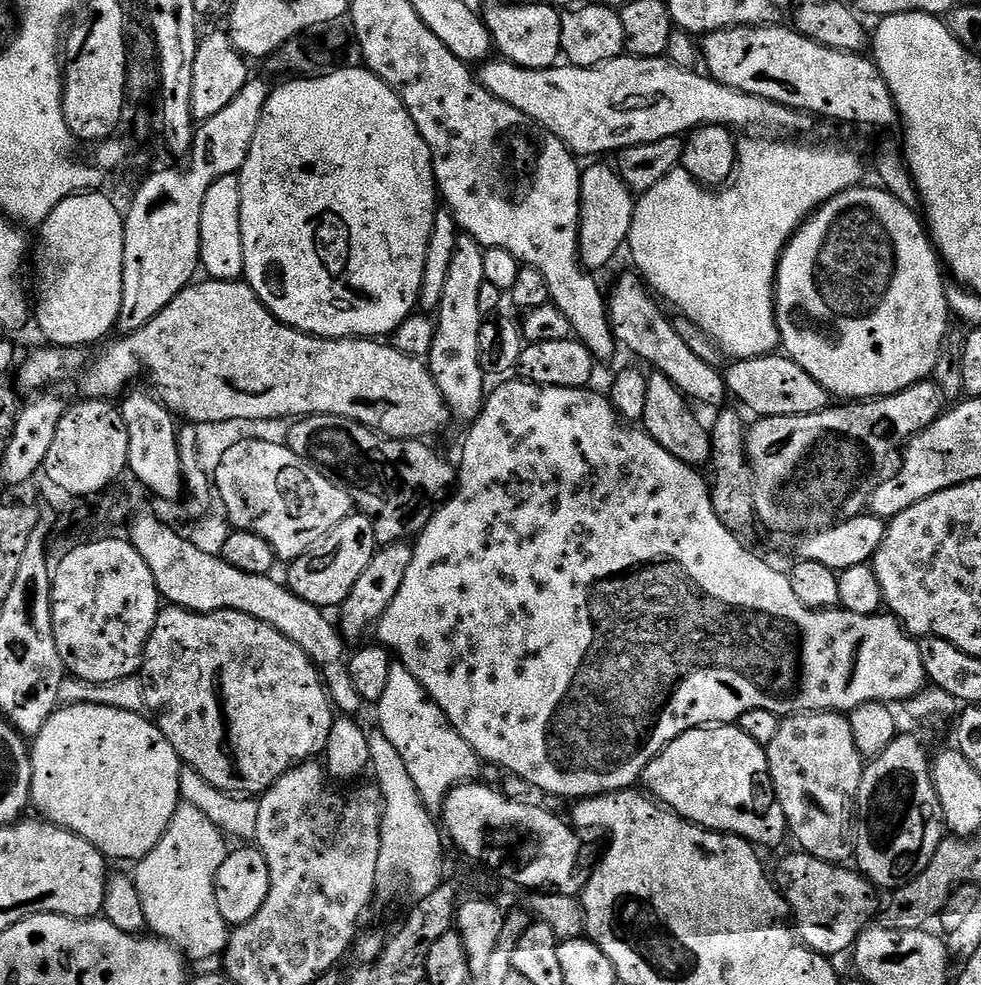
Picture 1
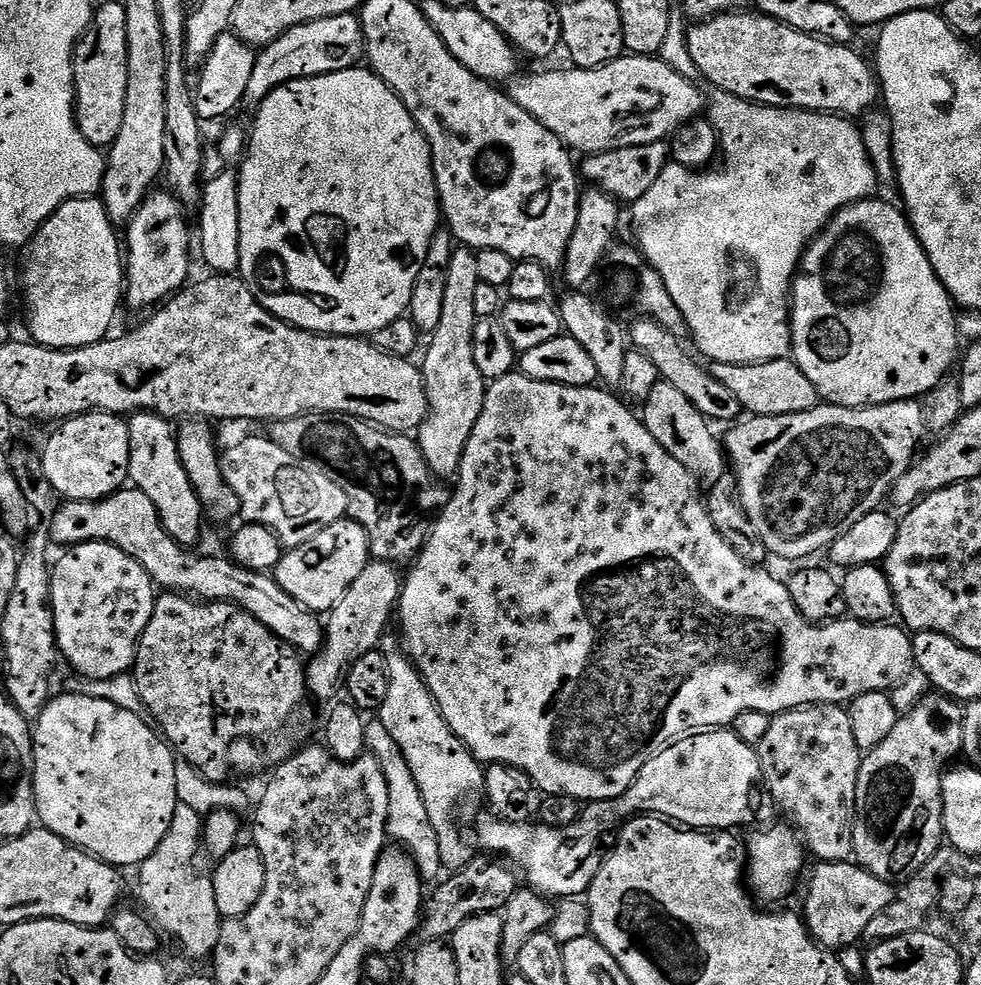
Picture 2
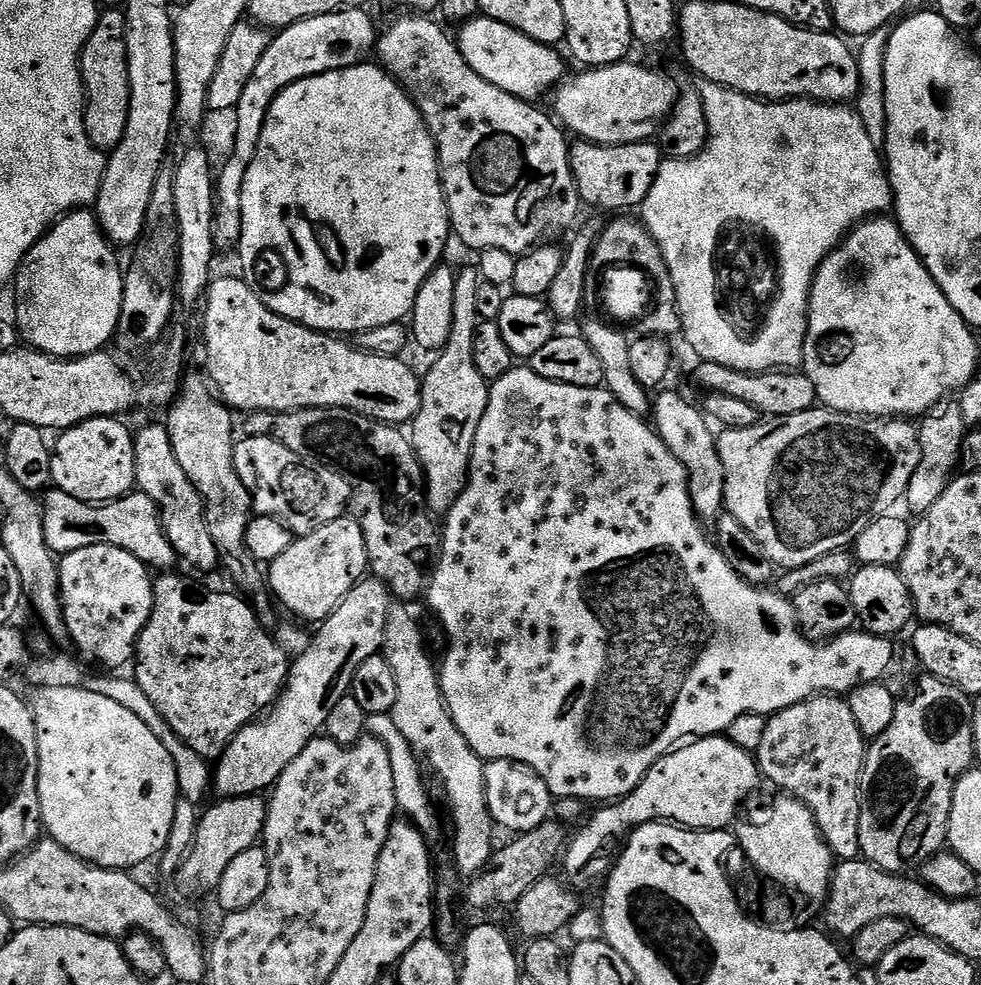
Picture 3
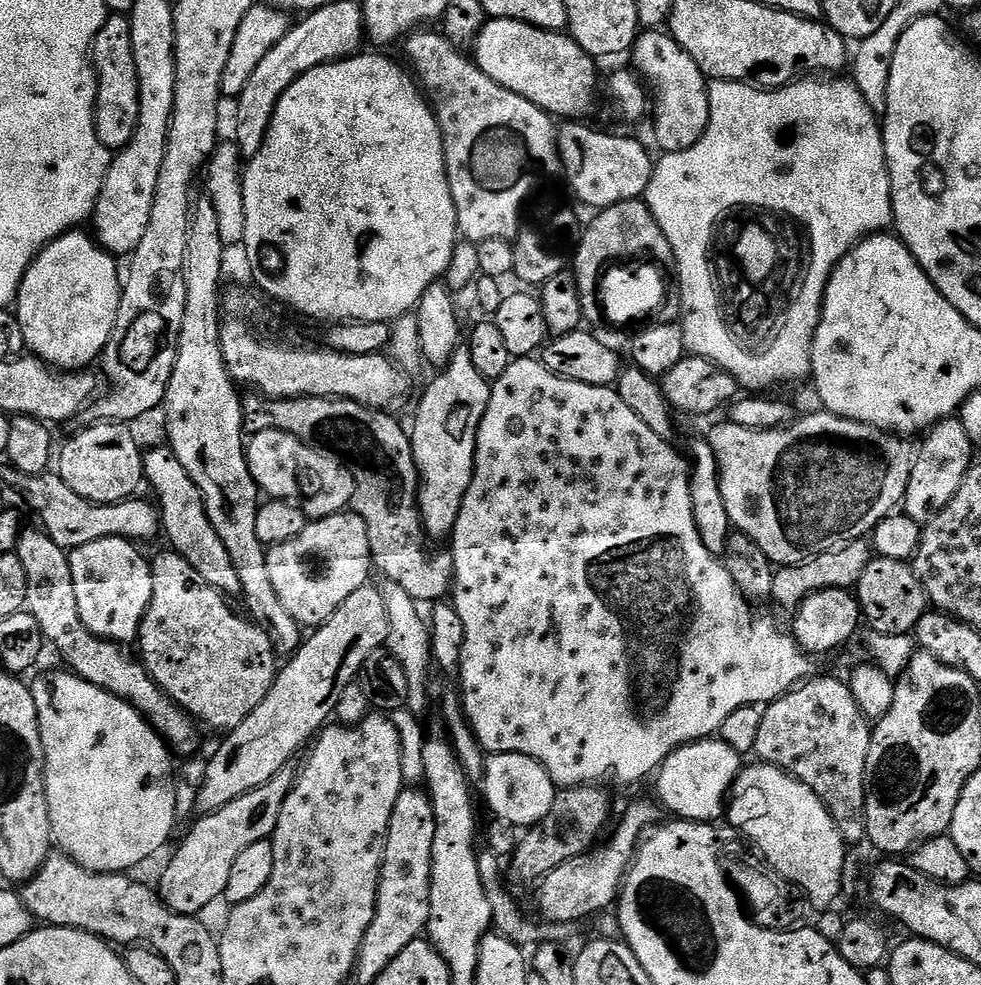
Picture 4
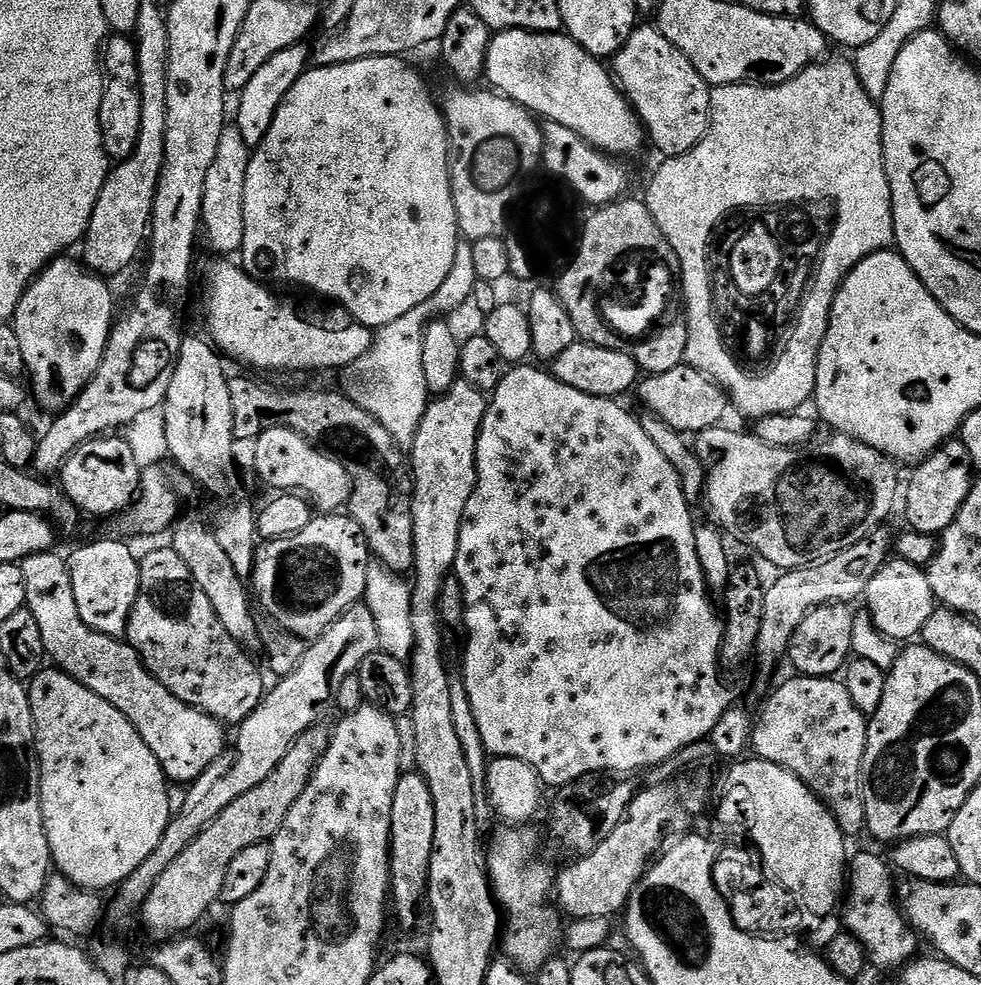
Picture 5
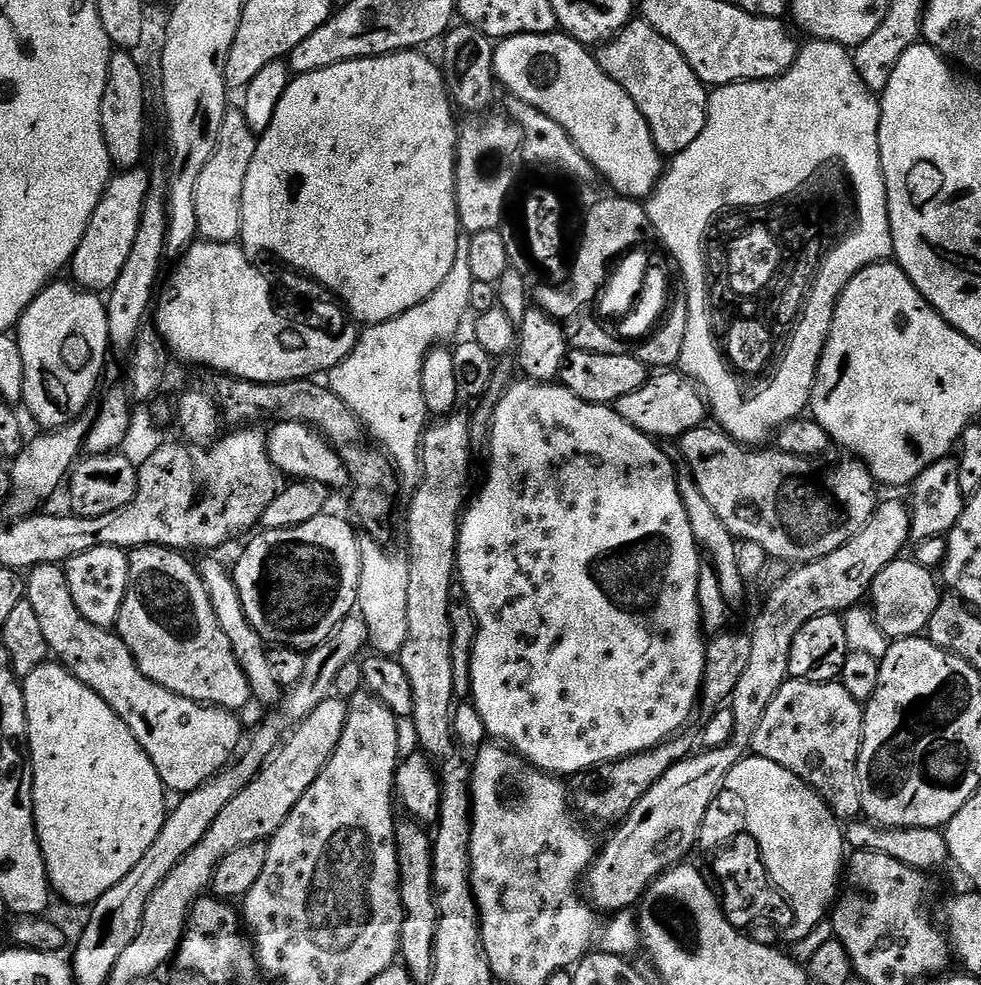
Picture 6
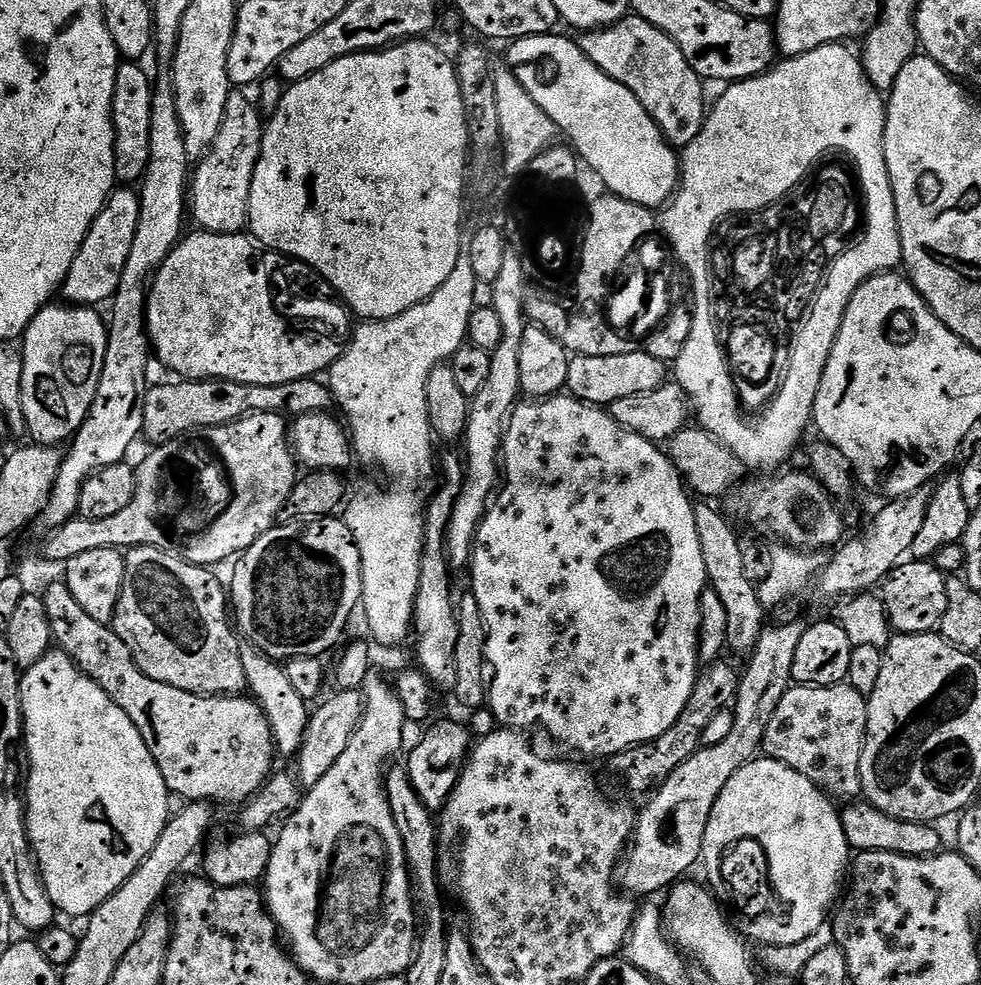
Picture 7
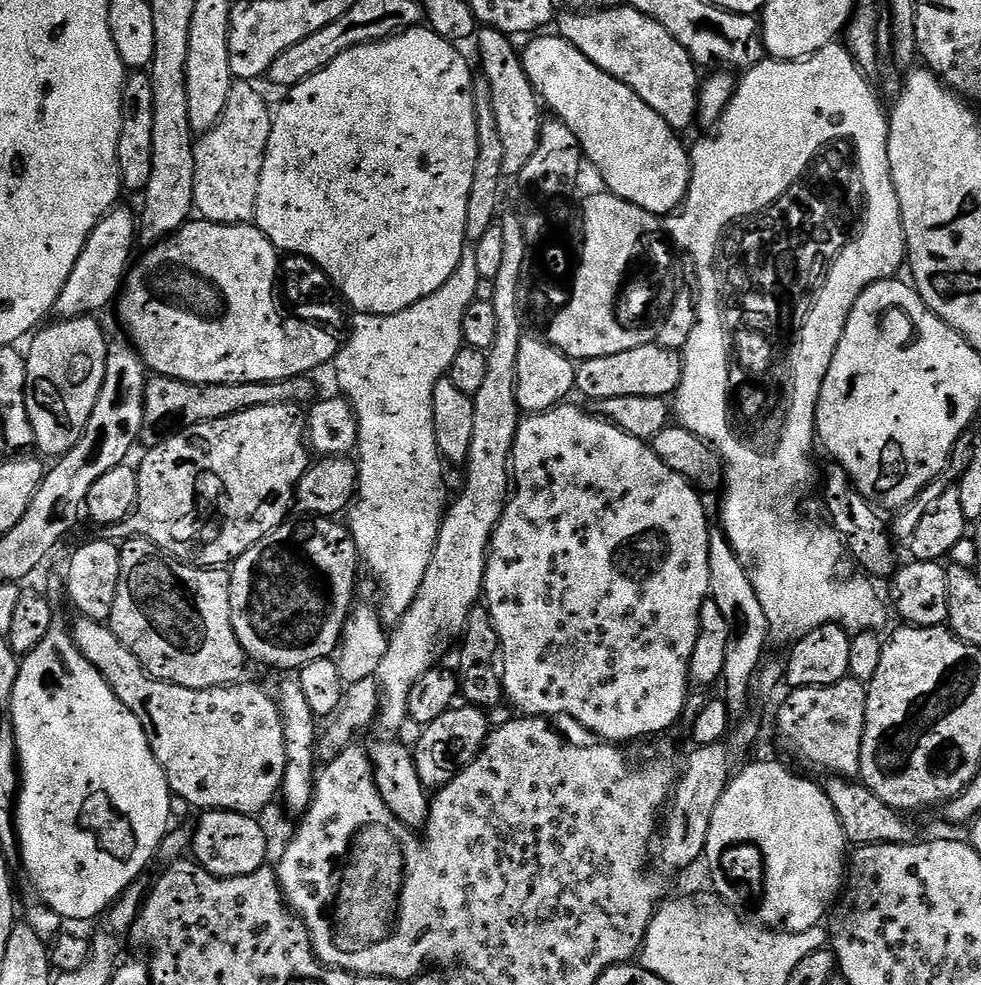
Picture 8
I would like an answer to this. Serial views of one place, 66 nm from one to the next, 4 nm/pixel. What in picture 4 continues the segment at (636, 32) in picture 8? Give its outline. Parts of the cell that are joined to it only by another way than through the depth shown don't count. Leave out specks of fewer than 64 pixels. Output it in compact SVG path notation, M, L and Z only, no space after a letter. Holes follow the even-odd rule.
M644 30L630 49L631 67L650 93L652 140L664 154L690 150L702 138L710 118L706 77L670 36L660 30Z

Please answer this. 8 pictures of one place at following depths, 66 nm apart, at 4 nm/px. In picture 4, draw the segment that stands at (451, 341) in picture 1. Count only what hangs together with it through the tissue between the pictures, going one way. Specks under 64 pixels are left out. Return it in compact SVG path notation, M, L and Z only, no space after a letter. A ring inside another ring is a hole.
M467 347L457 348L452 359L428 384L420 405L416 408L416 421L410 427L412 461L416 463L418 477L418 513L423 531L440 540L451 537L472 481L472 466L476 457L476 435L490 402L492 389L474 370Z

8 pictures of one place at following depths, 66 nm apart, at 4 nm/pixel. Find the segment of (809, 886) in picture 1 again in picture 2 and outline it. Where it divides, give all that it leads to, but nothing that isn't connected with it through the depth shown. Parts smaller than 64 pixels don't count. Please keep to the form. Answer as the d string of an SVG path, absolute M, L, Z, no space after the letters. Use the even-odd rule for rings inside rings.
M820 862L815 866L804 896L802 919L817 944L829 950L848 948L863 937L872 919L892 904L898 895L897 889L856 862Z

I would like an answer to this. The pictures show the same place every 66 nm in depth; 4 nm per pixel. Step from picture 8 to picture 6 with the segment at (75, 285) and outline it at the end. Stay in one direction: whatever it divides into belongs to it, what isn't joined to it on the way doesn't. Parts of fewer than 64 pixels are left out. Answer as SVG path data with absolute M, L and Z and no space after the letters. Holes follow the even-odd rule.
M143 167L130 168L113 175L102 194L102 202L98 202L98 210L94 210L90 218L90 226L86 226L86 238L82 238L82 246L78 246L70 265L71 279L86 292L111 292L114 282L118 282L118 274L122 274L122 266L126 266L126 258L130 258L130 249L134 247L134 237L138 234L138 222L142 222L142 206L150 187L149 173L144 171Z

